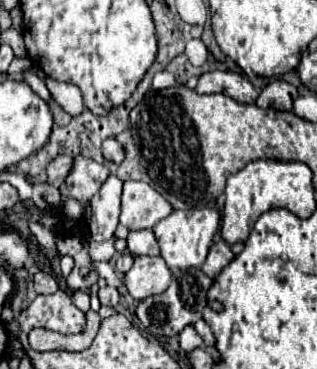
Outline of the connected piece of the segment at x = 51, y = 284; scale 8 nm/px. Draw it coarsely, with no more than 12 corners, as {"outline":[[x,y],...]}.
{"outline":[[50,273],[34,275],[36,293],[52,295],[58,281]]}

